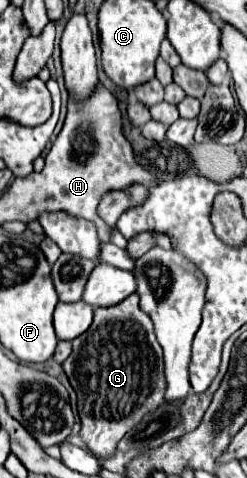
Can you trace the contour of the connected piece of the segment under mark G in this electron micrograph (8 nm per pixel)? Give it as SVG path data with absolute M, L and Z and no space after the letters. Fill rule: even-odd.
M138 293L130 295L118 305L96 307L92 327L72 341L72 353L62 363L72 387L78 393L78 415L82 421L80 437L92 453L110 457L118 441L136 425L146 413L154 413L164 401L164 365L162 347L156 341L150 317L138 307Z

